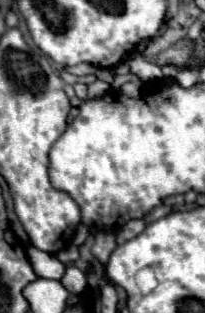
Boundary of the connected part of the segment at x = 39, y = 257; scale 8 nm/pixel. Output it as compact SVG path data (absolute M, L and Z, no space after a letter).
M27 246L27 256L31 260L31 266L39 278L53 278L61 280L65 274L65 264L61 264L53 254L41 252L35 246Z

